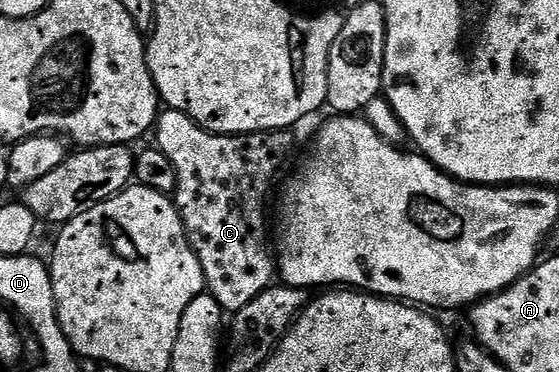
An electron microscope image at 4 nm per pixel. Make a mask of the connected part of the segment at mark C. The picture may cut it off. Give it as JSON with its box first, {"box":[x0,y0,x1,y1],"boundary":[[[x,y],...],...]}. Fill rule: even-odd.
{"box":[155,109,293,313],"boundary":[[[168,109],[162,110],[160,114],[158,114],[157,122],[155,124],[155,136],[157,135],[157,143],[155,143],[156,150],[163,152],[163,154],[167,157],[167,161],[171,161],[171,165],[175,165],[175,173],[177,174],[177,189],[175,192],[175,202],[177,205],[177,211],[181,214],[181,220],[183,221],[183,225],[185,226],[185,232],[187,233],[187,237],[189,238],[189,243],[193,247],[193,252],[197,254],[199,257],[199,265],[203,265],[203,277],[205,278],[205,286],[207,288],[208,294],[213,295],[215,301],[219,303],[225,313],[236,313],[237,311],[243,309],[245,305],[252,301],[258,294],[264,291],[267,287],[270,286],[271,280],[269,278],[274,278],[275,275],[275,259],[271,254],[271,243],[265,240],[265,202],[269,199],[269,190],[273,187],[273,178],[277,175],[277,170],[280,169],[281,166],[285,163],[285,158],[289,155],[289,150],[293,147],[293,139],[288,130],[284,131],[256,131],[253,135],[215,135],[212,131],[205,131],[200,127],[198,123],[195,121],[191,121],[191,117],[187,117],[183,113],[179,113],[178,111],[170,111]]]}

